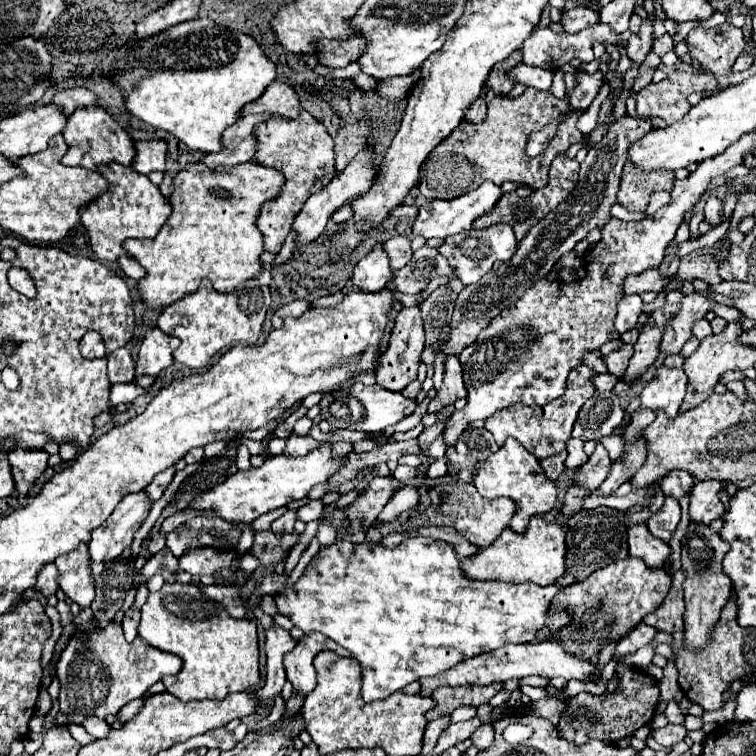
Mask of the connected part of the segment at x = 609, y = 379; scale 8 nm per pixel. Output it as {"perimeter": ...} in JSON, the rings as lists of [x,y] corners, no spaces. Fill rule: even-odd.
{"perimeter":[[[605,373],[605,375],[597,375],[595,379],[593,379],[593,383],[595,383],[595,387],[599,389],[599,391],[611,391],[613,387],[615,387],[615,383],[617,383],[619,379],[617,377],[613,377],[611,373]]]}

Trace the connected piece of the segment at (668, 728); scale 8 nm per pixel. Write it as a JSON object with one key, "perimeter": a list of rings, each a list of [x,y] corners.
{"perimeter":[[[665,725],[665,727],[661,727],[661,729],[653,729],[653,737],[655,737],[655,741],[659,743],[659,745],[665,745],[665,747],[671,747],[671,745],[675,745],[675,743],[679,743],[679,741],[683,741],[685,739],[685,727],[683,725]]]}

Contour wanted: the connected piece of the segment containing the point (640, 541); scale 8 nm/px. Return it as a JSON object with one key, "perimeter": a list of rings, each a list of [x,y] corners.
{"perimeter":[[[645,523],[633,525],[629,529],[629,555],[639,557],[649,565],[651,569],[663,569],[671,557],[671,545],[665,541],[659,541],[647,531]]]}

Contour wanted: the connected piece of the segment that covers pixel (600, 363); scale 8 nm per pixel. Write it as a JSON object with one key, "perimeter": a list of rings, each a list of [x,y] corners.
{"perimeter":[[[589,353],[589,355],[585,355],[585,357],[583,357],[583,363],[585,363],[587,367],[595,369],[597,373],[605,373],[605,371],[607,371],[605,361],[603,361],[599,355],[595,355],[595,353],[593,353],[593,355],[591,355],[591,353]]]}

